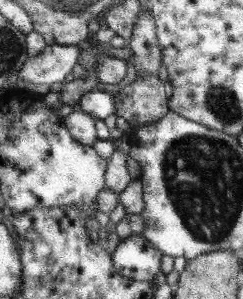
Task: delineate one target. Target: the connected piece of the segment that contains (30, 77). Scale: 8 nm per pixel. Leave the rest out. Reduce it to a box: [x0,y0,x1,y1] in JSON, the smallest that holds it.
[16,45,78,85]

